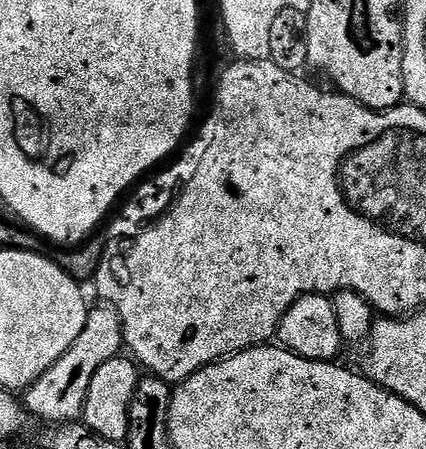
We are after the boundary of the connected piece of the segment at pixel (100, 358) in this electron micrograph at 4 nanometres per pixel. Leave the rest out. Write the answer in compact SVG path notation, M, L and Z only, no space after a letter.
M111 307L105 309L89 308L86 327L82 327L82 335L74 339L70 351L46 371L23 394L22 401L33 418L41 417L48 423L72 423L84 412L86 391L90 391L90 379L94 379L94 371L102 367L110 359L121 356L125 348L124 328L116 310Z

